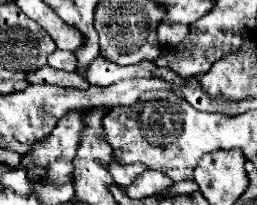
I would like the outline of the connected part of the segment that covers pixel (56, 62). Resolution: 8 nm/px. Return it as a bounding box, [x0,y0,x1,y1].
[49,50,77,72]

